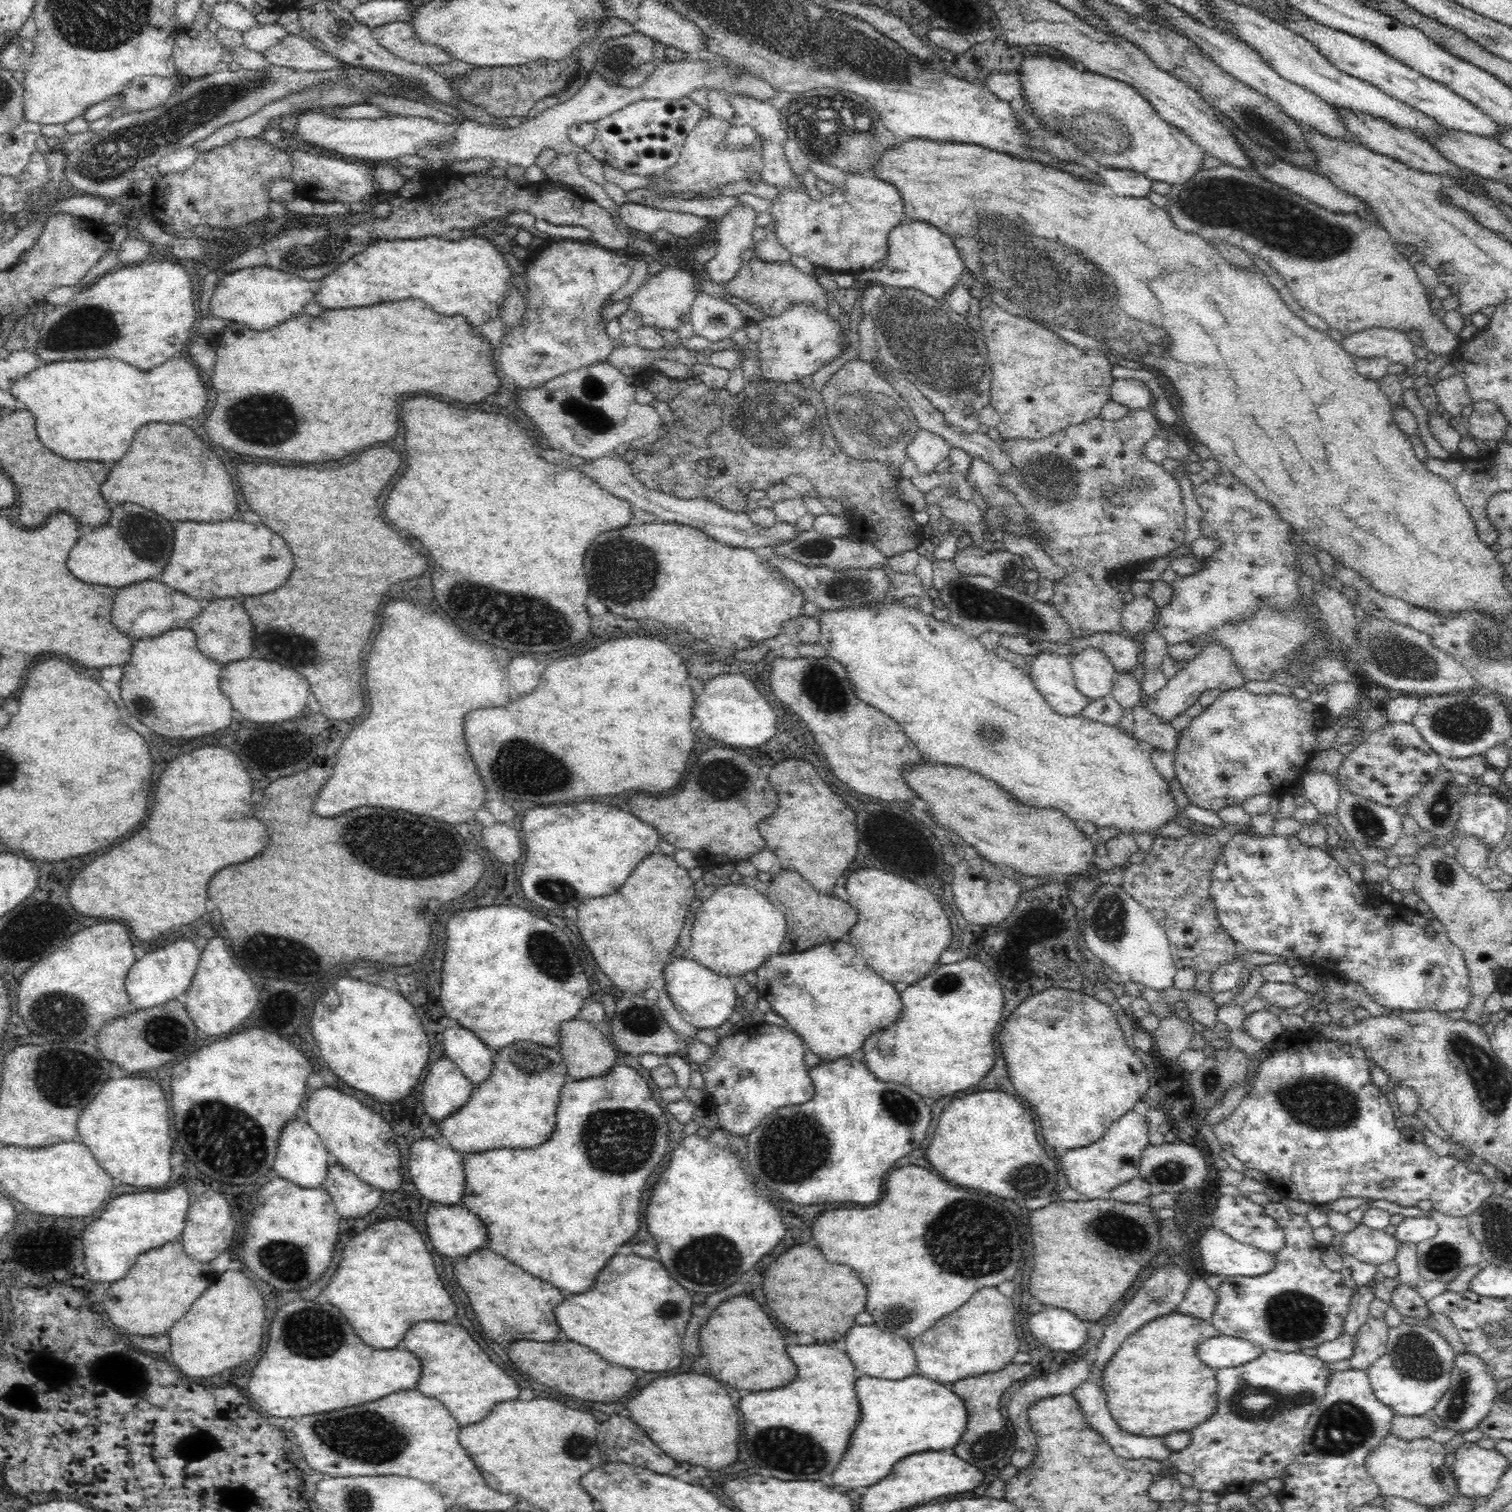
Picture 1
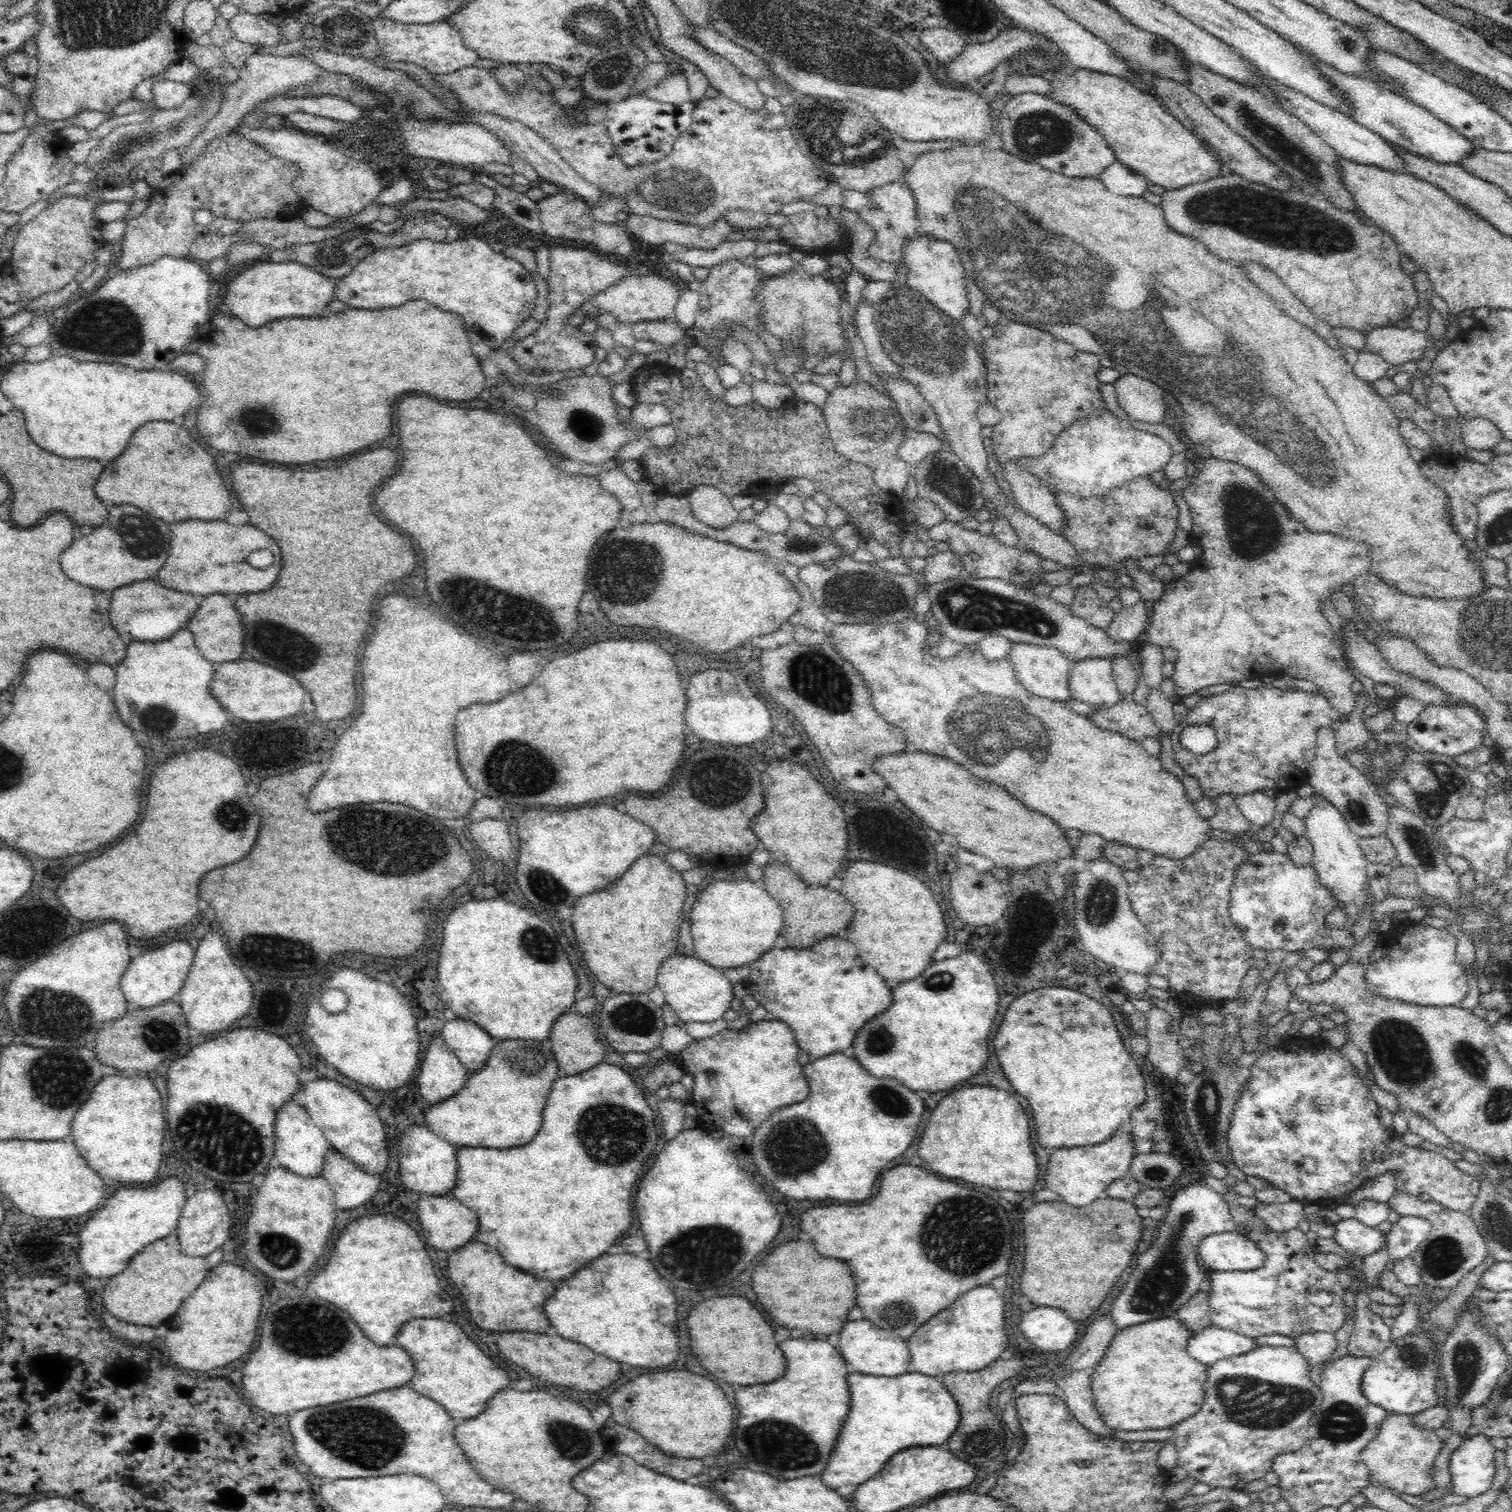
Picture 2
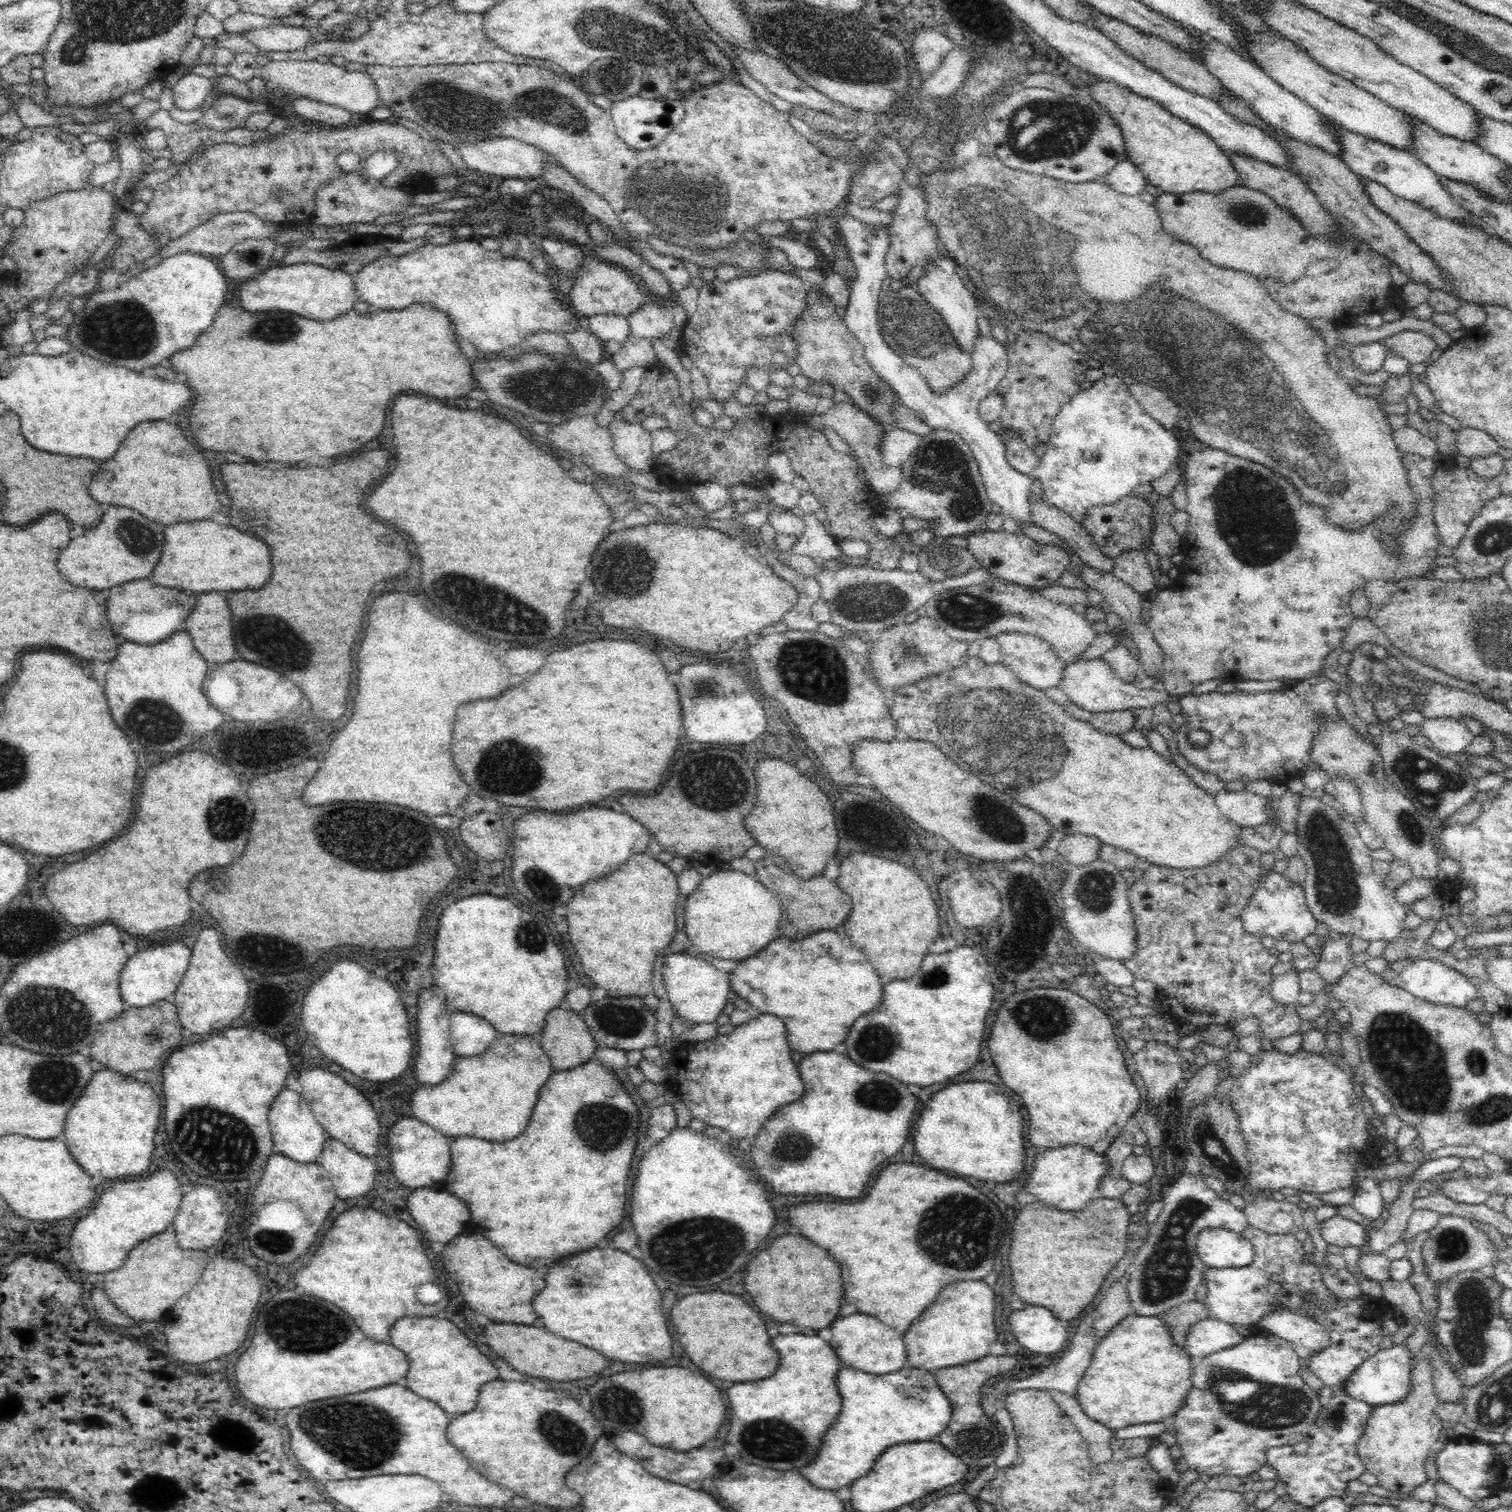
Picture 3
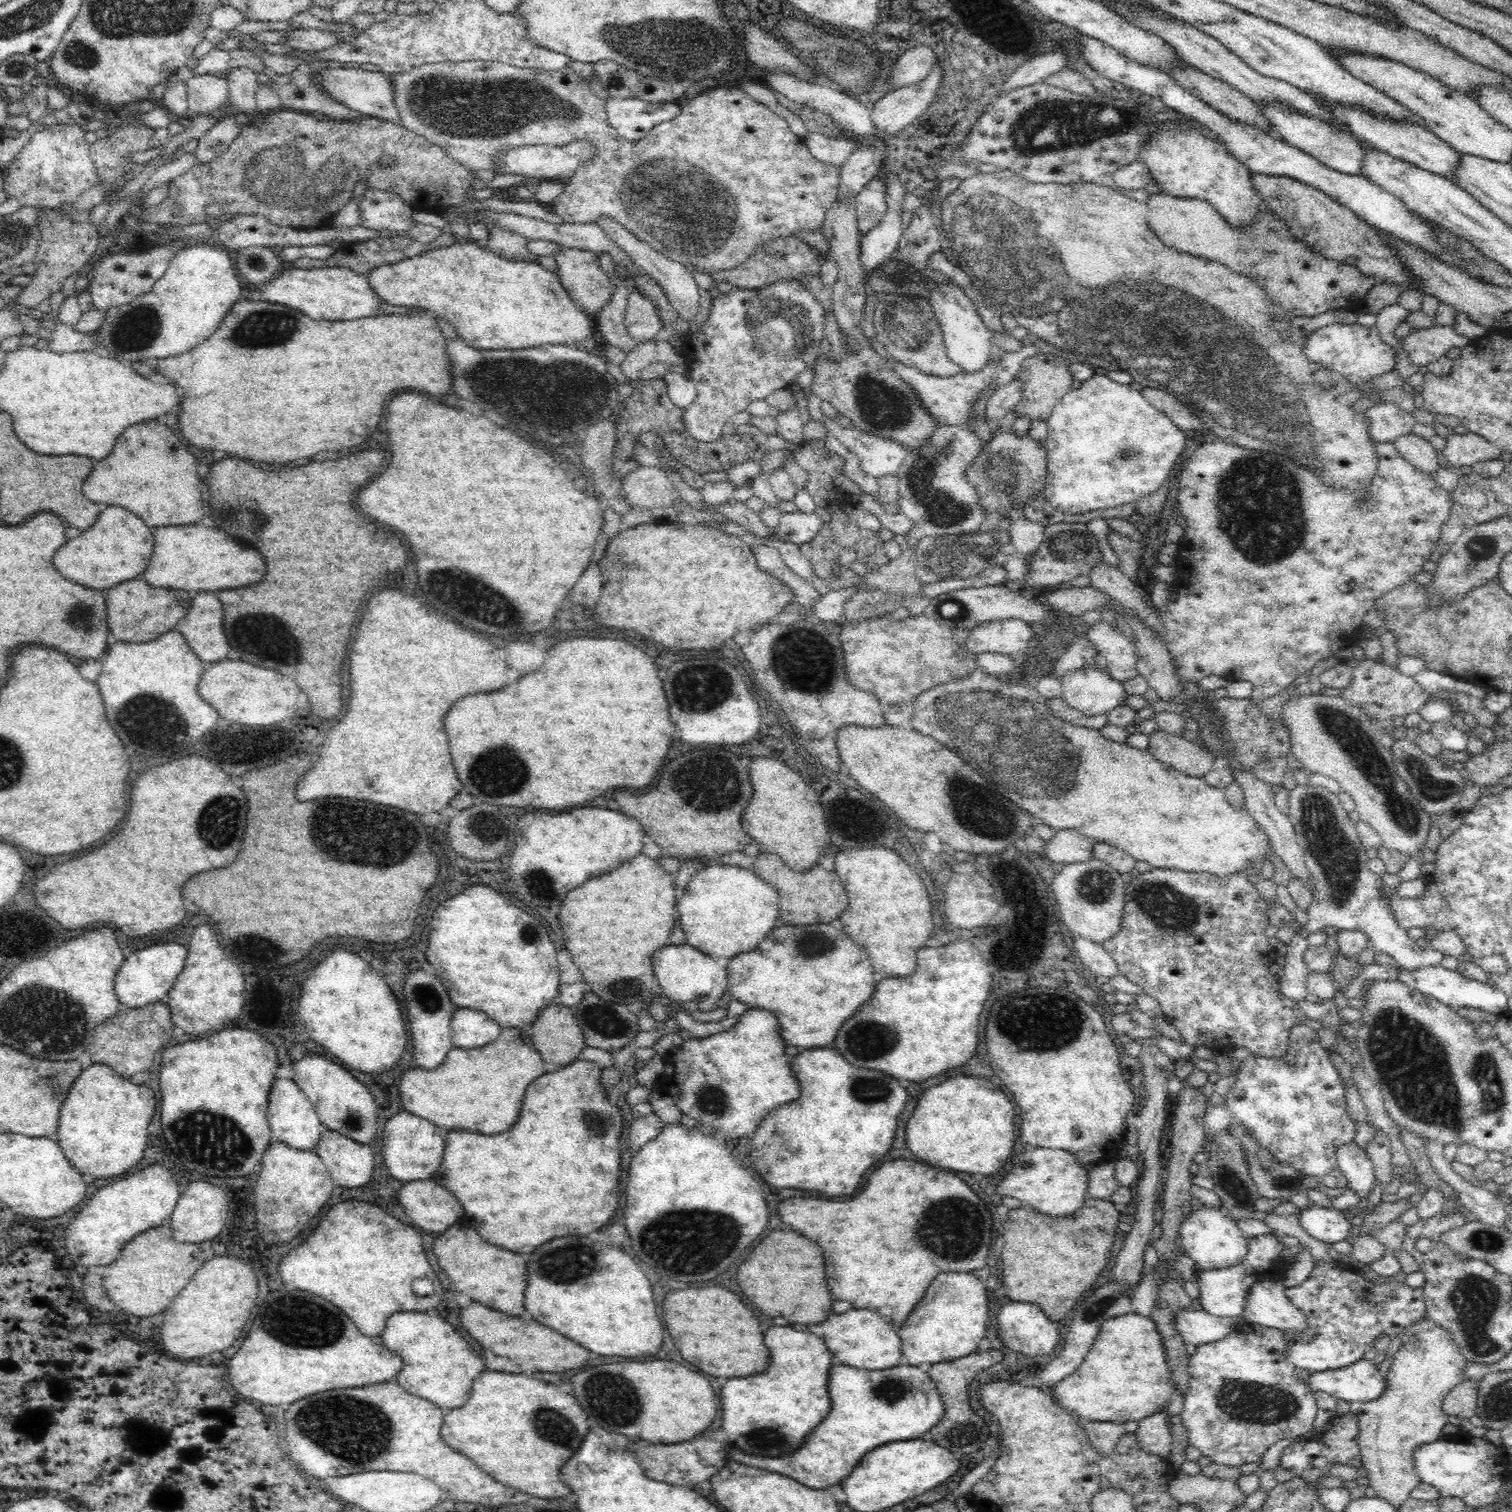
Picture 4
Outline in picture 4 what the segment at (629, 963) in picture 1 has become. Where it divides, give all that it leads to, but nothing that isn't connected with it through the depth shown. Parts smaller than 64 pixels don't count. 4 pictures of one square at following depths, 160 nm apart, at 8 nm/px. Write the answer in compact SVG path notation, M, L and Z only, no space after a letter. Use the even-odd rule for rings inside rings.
M641 853L633 856L632 860L623 862L614 872L600 878L592 878L580 884L580 888L568 892L560 910L560 924L566 940L564 944L572 954L574 964L582 972L584 982L592 986L592 992L596 996L614 1004L630 1007L637 1007L646 998L652 999L656 996L654 986L657 984L657 978L652 972L650 958L658 948L670 944L672 926L677 919L676 903L672 876L656 859Z

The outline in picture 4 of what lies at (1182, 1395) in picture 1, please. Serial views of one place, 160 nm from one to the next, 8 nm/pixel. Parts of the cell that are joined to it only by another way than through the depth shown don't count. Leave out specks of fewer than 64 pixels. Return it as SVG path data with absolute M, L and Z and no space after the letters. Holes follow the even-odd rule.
M1135 1313L1106 1320L1084 1362L1051 1389L1056 1392L1052 1398L1056 1396L1056 1403L1064 1406L1066 1412L1084 1416L1088 1421L1120 1424L1163 1412L1175 1394L1156 1323Z

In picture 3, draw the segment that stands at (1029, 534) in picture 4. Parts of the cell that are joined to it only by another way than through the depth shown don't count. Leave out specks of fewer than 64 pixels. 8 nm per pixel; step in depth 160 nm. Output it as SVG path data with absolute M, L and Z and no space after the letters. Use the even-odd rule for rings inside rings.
M849 214L840 219L837 226L845 236L848 253L857 274L850 288L849 304L843 321L850 333L864 347L866 360L872 365L873 371L894 389L894 392L899 396L900 403L910 408L912 413L922 422L932 427L933 430L945 429L958 433L970 445L979 464L979 471L988 498L992 504L1000 507L1003 516L1012 517L1020 529L1022 524L1031 523L1031 512L1027 498L1033 478L1008 464L1004 441L1000 433L992 431L989 424L980 419L980 415L978 415L980 402L995 392L1007 373L1010 363L1007 344L1000 344L993 337L986 338L986 336L980 335L978 342L976 342L972 368L966 373L966 376L960 378L954 386L946 388L944 392L934 392L917 368L906 364L896 352L890 349L890 346L883 340L883 334L879 329L877 311L882 292L882 281L887 278L885 258L890 246L888 226L863 222Z

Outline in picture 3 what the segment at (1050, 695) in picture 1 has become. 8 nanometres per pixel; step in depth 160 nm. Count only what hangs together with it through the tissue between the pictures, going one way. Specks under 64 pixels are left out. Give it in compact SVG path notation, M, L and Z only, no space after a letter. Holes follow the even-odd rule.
M1000 632L1000 634L990 637L1000 646L1000 662L1006 665L1024 684L1038 690L1059 686L1066 663L1058 658L1053 646L1045 640L1023 632Z

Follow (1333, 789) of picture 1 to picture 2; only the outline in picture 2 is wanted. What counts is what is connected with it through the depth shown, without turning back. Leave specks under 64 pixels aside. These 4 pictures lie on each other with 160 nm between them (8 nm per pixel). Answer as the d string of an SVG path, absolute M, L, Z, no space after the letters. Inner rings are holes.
M1320 802L1307 810L1305 825L1305 840L1312 843L1313 857L1311 865L1316 871L1316 879L1320 887L1326 887L1331 892L1338 909L1344 909L1345 917L1352 925L1362 919L1367 908L1376 903L1371 890L1372 884L1367 877L1366 866L1370 863L1360 849L1361 837L1350 831L1345 818L1330 802Z

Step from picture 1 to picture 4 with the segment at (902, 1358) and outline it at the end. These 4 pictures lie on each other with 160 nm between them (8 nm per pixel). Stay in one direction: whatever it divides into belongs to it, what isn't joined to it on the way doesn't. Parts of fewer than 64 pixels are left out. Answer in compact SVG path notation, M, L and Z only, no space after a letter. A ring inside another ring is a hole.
M852 1308L844 1314L830 1314L824 1322L824 1342L830 1348L832 1364L848 1364L868 1370L892 1368L902 1358L901 1340L896 1329L870 1310Z

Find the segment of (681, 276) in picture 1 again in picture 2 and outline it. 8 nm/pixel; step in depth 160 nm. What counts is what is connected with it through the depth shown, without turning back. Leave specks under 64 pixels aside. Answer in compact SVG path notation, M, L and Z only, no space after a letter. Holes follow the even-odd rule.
M651 273L641 276L627 275L615 284L609 285L609 288L590 296L586 301L594 306L597 314L608 312L614 315L616 320L627 322L630 325L638 322L638 320L675 318L676 300L678 300L678 294L682 290L682 286L679 286L680 283L681 281L675 277L668 280L668 278L655 276Z

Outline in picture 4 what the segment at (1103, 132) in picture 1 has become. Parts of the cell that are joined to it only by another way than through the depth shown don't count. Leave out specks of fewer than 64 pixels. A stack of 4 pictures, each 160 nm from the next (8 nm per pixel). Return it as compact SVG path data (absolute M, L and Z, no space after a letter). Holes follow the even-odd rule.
M1172 123L1169 129L1162 127L1161 131L1139 152L1138 161L1143 162L1150 171L1151 177L1157 182L1160 192L1178 197L1179 199L1197 198L1205 200L1214 207L1230 227L1245 229L1266 207L1263 198L1252 184L1252 172L1240 162L1220 140L1210 139L1194 127L1176 125Z

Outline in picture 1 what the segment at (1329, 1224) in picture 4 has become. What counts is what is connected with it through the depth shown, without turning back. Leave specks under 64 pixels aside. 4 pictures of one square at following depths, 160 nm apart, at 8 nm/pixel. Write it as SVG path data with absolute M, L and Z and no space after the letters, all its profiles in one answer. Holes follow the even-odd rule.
M1362 1222L1343 1236L1341 1244L1354 1259L1374 1265L1395 1259L1399 1250L1392 1235L1388 1235L1384 1229L1376 1230Z

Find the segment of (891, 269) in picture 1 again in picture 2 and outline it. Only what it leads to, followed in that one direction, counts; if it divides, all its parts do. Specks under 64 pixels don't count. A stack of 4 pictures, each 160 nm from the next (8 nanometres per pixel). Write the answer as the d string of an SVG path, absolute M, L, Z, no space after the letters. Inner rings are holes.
M916 235L908 239L903 246L903 258L905 259L902 265L908 268L906 285L928 299L955 322L962 324L962 318L971 313L972 303L968 299L969 282L966 281L965 270L956 247L951 242L932 236Z

